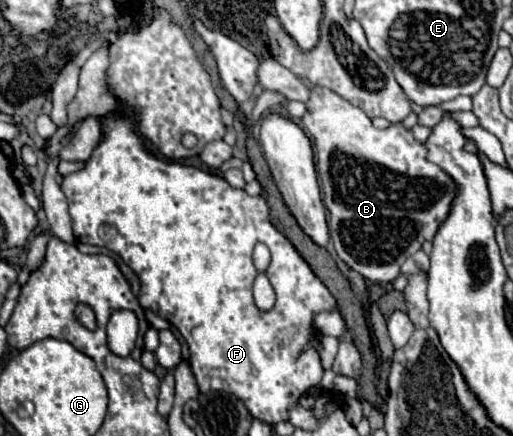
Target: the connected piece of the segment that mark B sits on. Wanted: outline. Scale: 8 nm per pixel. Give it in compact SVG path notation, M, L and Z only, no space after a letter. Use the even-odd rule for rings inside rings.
M315 87L311 91L311 99L307 101L307 113L301 121L303 129L311 133L315 143L317 173L323 187L323 203L331 213L329 233L337 255L365 279L373 283L391 283L401 273L405 259L417 253L423 241L433 241L439 225L451 211L455 183L451 177L447 177L447 173L443 173L443 169L439 169L439 165L427 161L425 143L419 143L411 129L405 129L403 123L391 121L391 127L377 129L373 127L373 119L385 117L369 117L359 107L353 107L349 101L341 99L337 93Z

